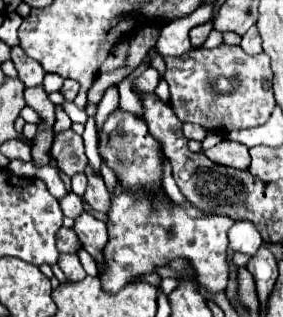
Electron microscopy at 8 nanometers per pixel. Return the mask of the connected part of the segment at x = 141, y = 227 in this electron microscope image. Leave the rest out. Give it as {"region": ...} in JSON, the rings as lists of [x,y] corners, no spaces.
{"region":[[[119,184],[115,196],[111,198],[109,210],[109,242],[103,248],[107,272],[101,274],[103,288],[107,292],[117,292],[125,284],[133,282],[139,274],[155,272],[157,266],[167,266],[173,258],[187,258],[197,270],[199,284],[209,294],[219,294],[227,286],[227,232],[233,226],[231,218],[211,216],[197,210],[193,204],[165,206],[161,210],[159,198],[135,198],[131,192],[125,192]]]}

